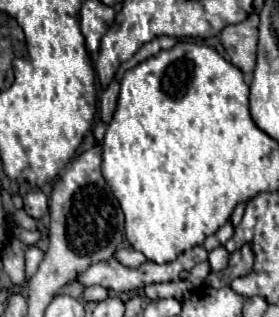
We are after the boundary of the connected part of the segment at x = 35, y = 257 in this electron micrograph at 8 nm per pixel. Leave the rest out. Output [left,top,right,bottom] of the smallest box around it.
[26,247,44,279]

